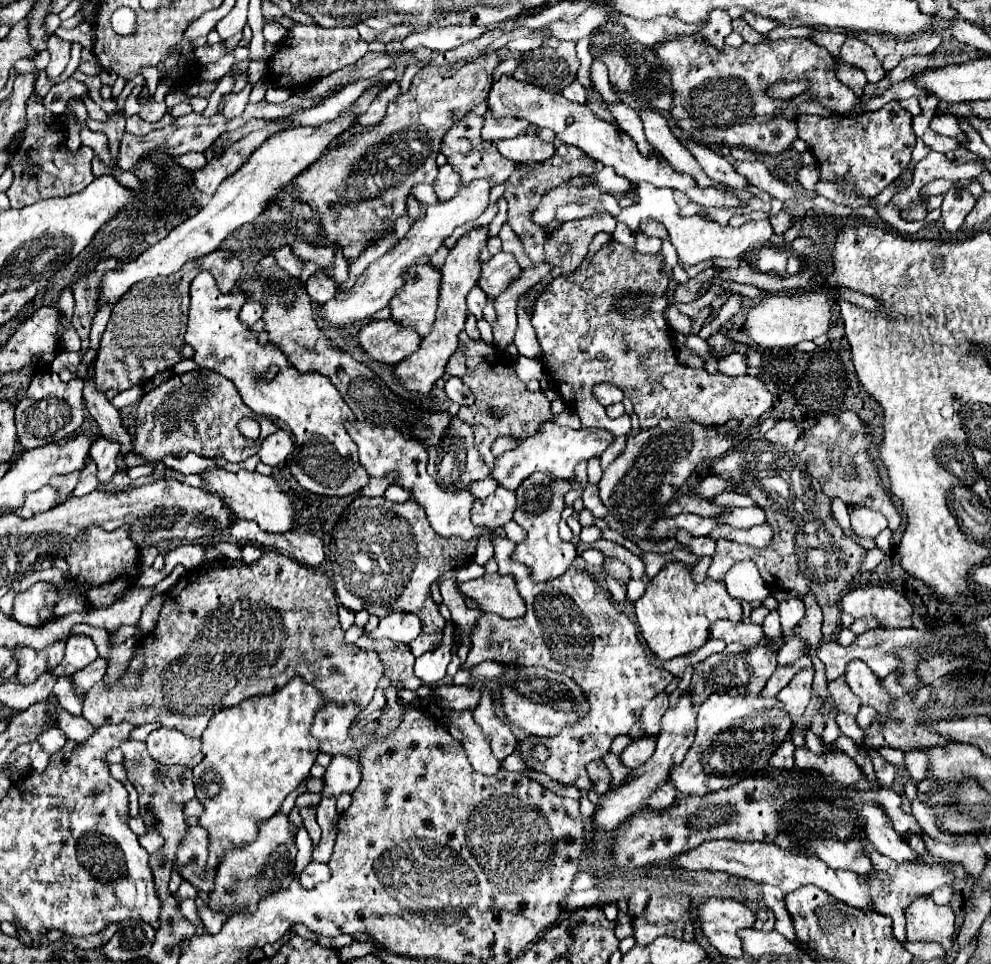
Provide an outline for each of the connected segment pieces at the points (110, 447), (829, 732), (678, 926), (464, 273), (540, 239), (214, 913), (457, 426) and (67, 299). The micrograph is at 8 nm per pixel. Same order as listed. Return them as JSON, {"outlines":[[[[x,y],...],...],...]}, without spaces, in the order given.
{"outlines":[[[[103,436],[97,438],[97,442],[93,444],[91,448],[91,460],[93,464],[97,466],[97,480],[101,484],[107,484],[111,482],[113,474],[117,472],[117,464],[115,464],[115,458],[119,454],[119,444],[117,442],[111,442],[111,440],[105,440]]],[[[822,706],[821,710],[823,713],[825,713],[824,719],[826,721],[822,739],[824,741],[824,744],[832,743],[839,737],[841,731],[838,724],[835,722],[835,719],[829,717],[829,715],[827,714],[828,710]]],[[[651,896],[645,912],[633,920],[637,944],[649,944],[659,936],[693,940],[693,918],[687,896]]],[[[473,228],[469,234],[465,234],[449,252],[443,268],[441,268],[441,288],[439,288],[439,304],[437,304],[437,314],[435,314],[435,324],[433,332],[425,338],[421,338],[419,350],[401,360],[399,364],[393,366],[393,376],[395,380],[401,382],[409,392],[413,394],[423,394],[429,396],[433,384],[443,376],[445,364],[449,356],[457,350],[457,336],[463,330],[465,318],[467,318],[467,306],[465,306],[465,296],[469,290],[477,284],[479,278],[479,252],[487,244],[487,230],[485,228]]],[[[561,144],[561,146],[557,148],[557,152],[555,152],[553,158],[549,158],[549,160],[545,160],[545,162],[539,162],[539,164],[537,164],[537,162],[525,162],[525,166],[527,166],[529,170],[533,170],[533,172],[521,176],[521,182],[519,182],[519,184],[507,184],[507,188],[505,188],[505,192],[503,192],[503,198],[505,198],[507,204],[509,204],[507,224],[509,224],[511,230],[521,238],[527,256],[529,256],[535,264],[539,264],[539,262],[545,260],[545,250],[543,250],[543,246],[545,246],[545,240],[547,240],[547,232],[545,232],[541,226],[537,226],[537,224],[531,222],[531,210],[533,210],[533,206],[541,200],[541,196],[543,196],[547,190],[551,190],[551,188],[555,188],[555,186],[561,186],[563,182],[569,182],[573,176],[587,176],[587,156],[585,156],[585,152],[581,152],[579,148]]],[[[197,898],[195,904],[197,904],[197,914],[201,916],[207,932],[209,932],[209,934],[217,934],[217,932],[221,930],[221,926],[225,924],[225,918],[227,918],[227,916],[225,916],[223,912],[219,912],[219,910],[205,908],[205,904],[203,904],[201,898]]],[[[453,416],[453,420],[449,422],[449,428],[445,430],[441,444],[427,446],[427,454],[429,454],[427,468],[437,468],[435,480],[439,486],[447,486],[447,490],[463,490],[463,486],[475,480],[483,480],[491,472],[473,444],[473,426],[459,420],[457,416]]],[[[65,286],[59,294],[59,300],[57,300],[57,306],[61,312],[65,312],[65,318],[63,322],[65,324],[71,324],[73,316],[73,292],[71,292],[71,286]]]]}

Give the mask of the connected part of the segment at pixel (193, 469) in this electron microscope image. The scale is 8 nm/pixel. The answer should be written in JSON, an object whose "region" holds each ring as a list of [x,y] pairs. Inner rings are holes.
{"region":[[[189,453],[184,458],[178,459],[172,456],[165,456],[162,462],[184,475],[199,474],[205,470],[216,468],[213,459],[199,456],[195,453]]]}

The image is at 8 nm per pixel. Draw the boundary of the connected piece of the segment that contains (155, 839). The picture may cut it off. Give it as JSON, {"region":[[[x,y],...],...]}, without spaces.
{"region":[[[148,831],[139,837],[139,842],[149,855],[152,855],[162,848],[164,839],[158,832]]]}

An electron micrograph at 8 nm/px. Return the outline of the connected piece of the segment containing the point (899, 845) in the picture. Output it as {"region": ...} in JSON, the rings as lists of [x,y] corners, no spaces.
{"region":[[[867,802],[859,814],[865,818],[865,834],[871,840],[871,844],[881,852],[883,856],[905,864],[905,862],[917,862],[921,856],[917,856],[905,840],[893,830],[891,820],[883,814],[881,808],[877,808],[873,802]]]}

